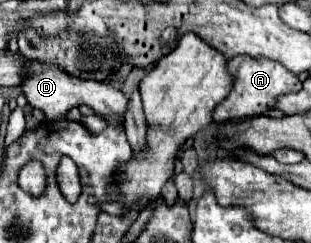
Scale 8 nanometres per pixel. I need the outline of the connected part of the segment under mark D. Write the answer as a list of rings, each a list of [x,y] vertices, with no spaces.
[[[34,62],[28,68],[28,76],[22,84],[22,92],[26,96],[26,100],[30,102],[30,106],[40,108],[46,114],[46,120],[58,120],[64,118],[66,112],[74,106],[86,104],[90,106],[98,116],[110,118],[110,116],[124,116],[128,110],[128,98],[124,96],[122,90],[116,90],[114,86],[110,86],[108,82],[96,82],[96,80],[80,80],[76,76],[66,74],[62,68],[54,66],[54,64],[42,64],[42,62]]]

